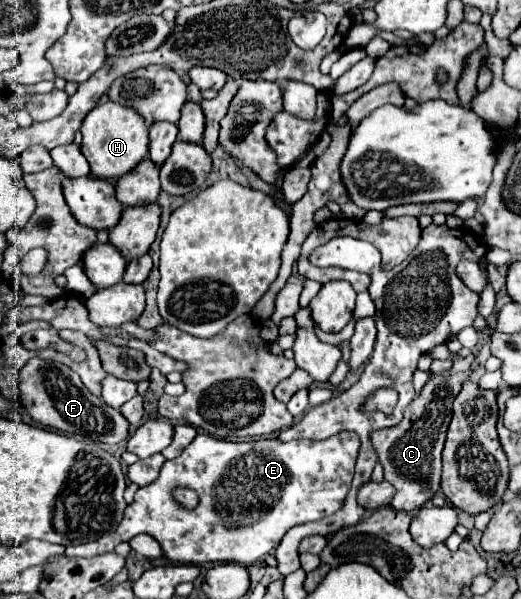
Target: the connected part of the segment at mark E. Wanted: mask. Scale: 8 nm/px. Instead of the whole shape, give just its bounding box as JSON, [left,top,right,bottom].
[65,434,359,566]

